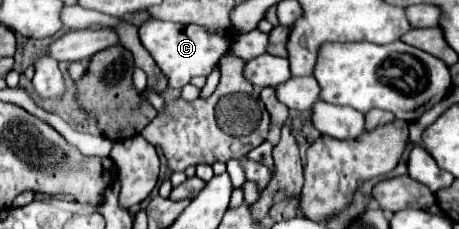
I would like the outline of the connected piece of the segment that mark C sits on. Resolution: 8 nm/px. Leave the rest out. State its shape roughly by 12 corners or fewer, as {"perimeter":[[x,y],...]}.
{"perimeter":[[150,19],[144,49],[182,89],[206,77],[230,45],[226,33]]}

